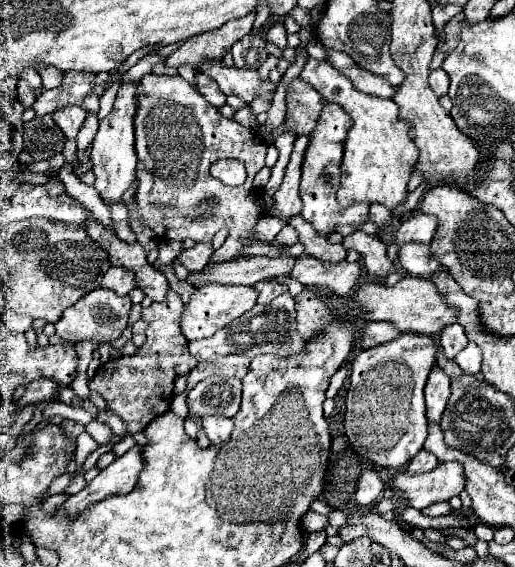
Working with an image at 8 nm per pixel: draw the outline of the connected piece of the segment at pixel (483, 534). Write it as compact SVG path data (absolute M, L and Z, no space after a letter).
M484 523L476 524L473 527L473 531L474 531L476 537L481 541L489 543L493 540L494 529L490 526L487 526Z

